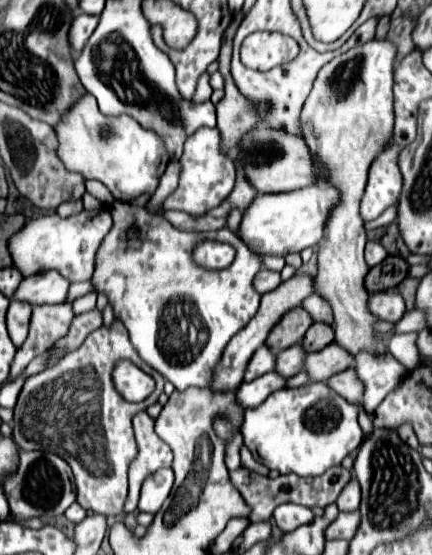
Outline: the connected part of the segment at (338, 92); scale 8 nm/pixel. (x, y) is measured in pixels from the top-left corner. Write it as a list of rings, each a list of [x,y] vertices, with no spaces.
[[[371,39],[361,47],[353,47],[347,53],[331,59],[317,75],[313,91],[305,101],[301,121],[303,133],[309,149],[319,153],[319,159],[329,167],[329,183],[341,191],[341,203],[335,207],[333,215],[329,217],[329,227],[325,239],[319,243],[319,273],[317,273],[317,293],[325,295],[333,307],[335,315],[335,341],[345,347],[351,355],[357,353],[371,353],[371,355],[385,355],[389,353],[385,341],[377,337],[375,325],[381,323],[377,315],[369,309],[371,293],[365,289],[365,277],[369,267],[363,257],[363,247],[367,241],[363,221],[359,217],[359,201],[367,183],[367,171],[373,159],[385,149],[387,141],[393,133],[395,111],[393,111],[393,63],[397,57],[397,45],[389,39]]]

